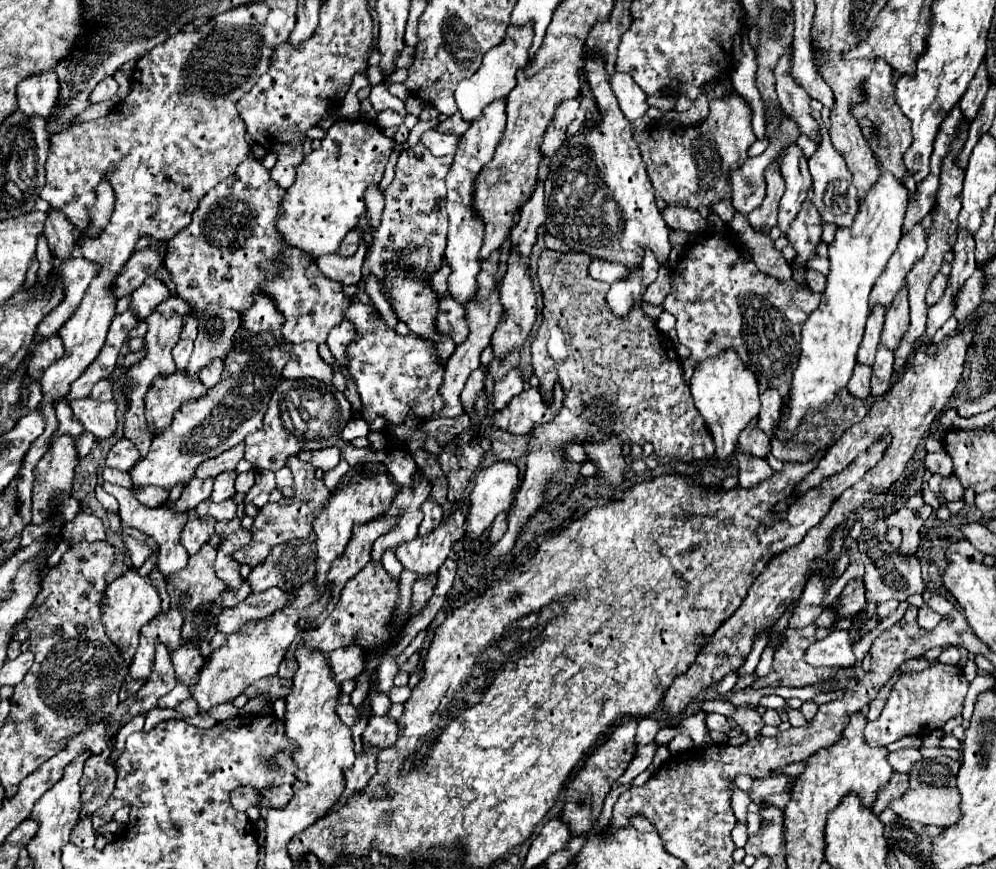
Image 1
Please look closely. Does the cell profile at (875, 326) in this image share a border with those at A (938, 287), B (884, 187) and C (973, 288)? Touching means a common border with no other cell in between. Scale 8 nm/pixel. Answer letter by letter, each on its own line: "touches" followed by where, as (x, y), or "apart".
A: apart
B: touches (863, 334)
C: apart

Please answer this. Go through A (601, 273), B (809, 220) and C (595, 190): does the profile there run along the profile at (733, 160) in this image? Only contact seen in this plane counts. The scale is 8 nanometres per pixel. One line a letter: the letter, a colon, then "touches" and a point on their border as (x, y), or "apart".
A: apart
B: apart
C: touches (644, 163)

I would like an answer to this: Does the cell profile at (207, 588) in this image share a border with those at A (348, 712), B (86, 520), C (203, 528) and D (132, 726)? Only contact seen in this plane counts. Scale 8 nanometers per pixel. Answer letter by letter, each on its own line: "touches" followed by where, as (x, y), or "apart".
A: apart
B: apart
C: touches (199, 549)
D: apart

